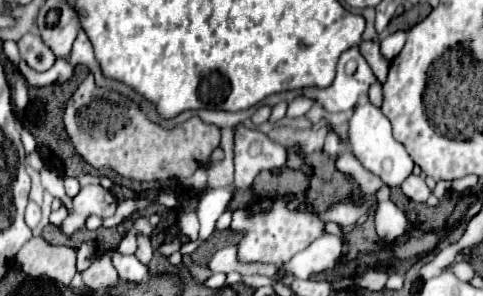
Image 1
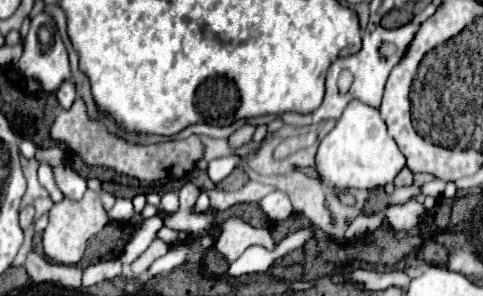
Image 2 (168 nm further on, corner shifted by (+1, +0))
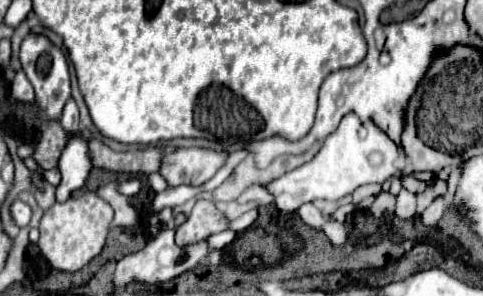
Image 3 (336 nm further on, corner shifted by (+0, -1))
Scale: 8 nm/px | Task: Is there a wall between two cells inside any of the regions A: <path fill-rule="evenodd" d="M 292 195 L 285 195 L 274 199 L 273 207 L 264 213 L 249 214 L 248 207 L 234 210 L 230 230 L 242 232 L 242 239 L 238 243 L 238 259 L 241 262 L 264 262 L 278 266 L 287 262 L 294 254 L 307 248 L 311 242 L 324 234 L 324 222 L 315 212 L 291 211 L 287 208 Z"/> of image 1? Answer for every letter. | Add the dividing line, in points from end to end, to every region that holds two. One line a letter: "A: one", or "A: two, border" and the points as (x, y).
A: one

